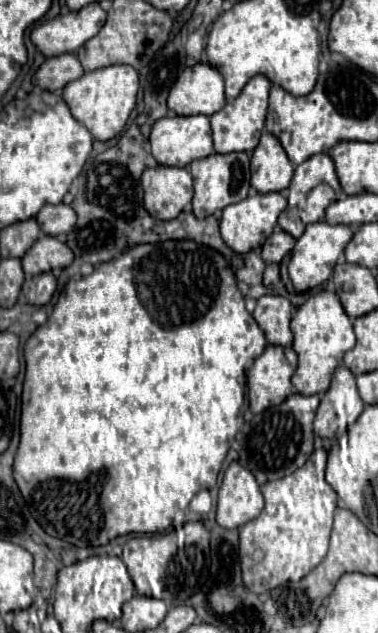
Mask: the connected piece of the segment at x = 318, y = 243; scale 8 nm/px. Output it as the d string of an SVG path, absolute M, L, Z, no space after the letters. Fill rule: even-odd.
M326 221L310 223L306 227L304 235L296 241L296 245L292 249L292 259L288 263L288 273L290 273L290 279L296 287L296 291L308 291L308 289L314 289L314 287L322 285L324 281L328 281L328 277L334 271L334 265L338 263L338 257L344 253L346 245L350 243L352 237L354 237L354 231L348 225L330 225Z

